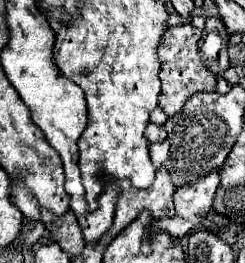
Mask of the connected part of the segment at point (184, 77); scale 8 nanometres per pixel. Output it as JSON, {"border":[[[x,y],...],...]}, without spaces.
{"border":[[[176,25],[176,27],[170,27],[160,37],[158,57],[160,57],[162,91],[158,97],[158,105],[168,115],[176,115],[182,109],[182,105],[192,97],[192,93],[214,91],[214,87],[216,87],[216,81],[212,81],[212,77],[208,77],[208,71],[204,69],[204,63],[200,61],[200,51],[198,51],[200,35],[202,35],[202,31],[192,25]]]}

